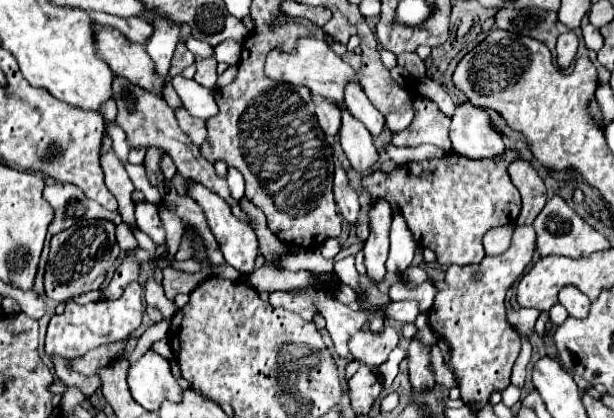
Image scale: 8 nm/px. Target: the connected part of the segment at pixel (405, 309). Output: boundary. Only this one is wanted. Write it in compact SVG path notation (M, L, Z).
M399 301L399 303L387 303L383 305L383 309L387 313L389 319L401 321L401 323L411 323L417 319L419 311L419 303L417 301Z

